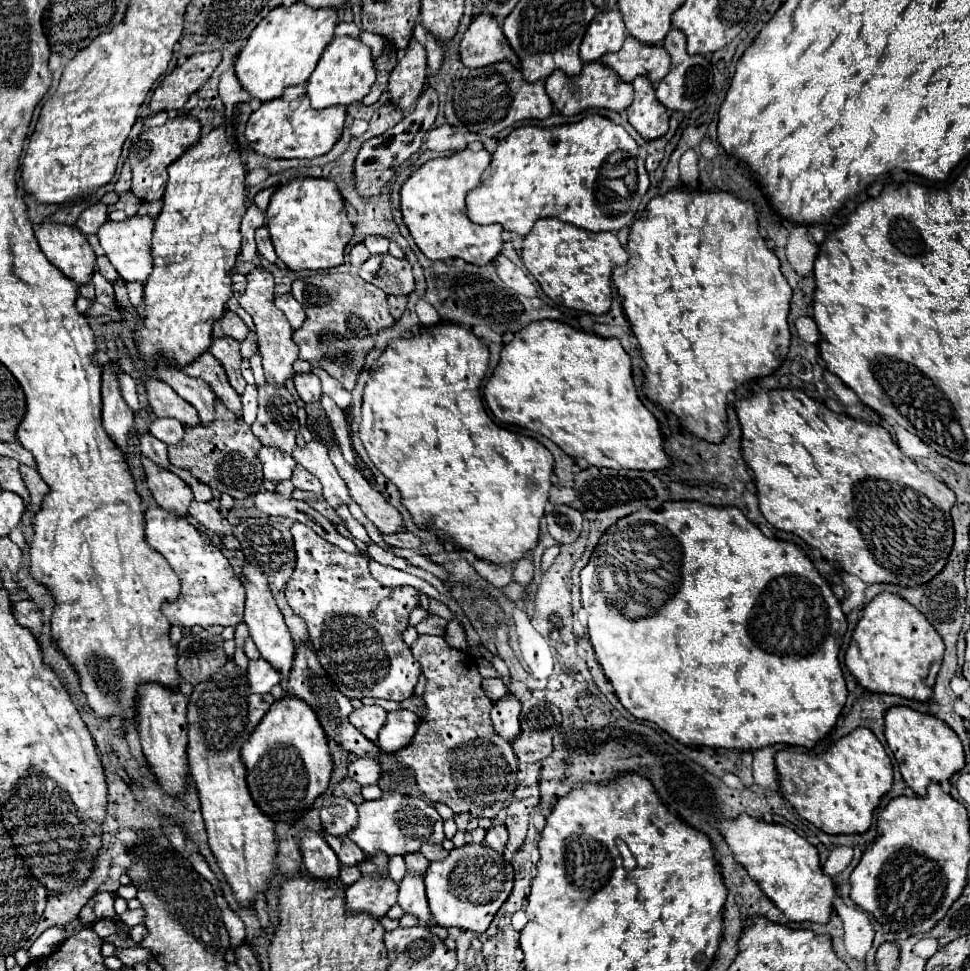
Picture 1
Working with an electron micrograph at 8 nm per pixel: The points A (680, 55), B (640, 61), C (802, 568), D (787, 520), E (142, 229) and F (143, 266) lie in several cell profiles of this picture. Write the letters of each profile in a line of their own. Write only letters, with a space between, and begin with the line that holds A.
A
B
C
D
E F

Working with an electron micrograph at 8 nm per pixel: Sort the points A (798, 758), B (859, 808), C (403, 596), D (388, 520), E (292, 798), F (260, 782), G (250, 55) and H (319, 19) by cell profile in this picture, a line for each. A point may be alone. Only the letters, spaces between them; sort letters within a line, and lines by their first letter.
A B
C
D
E F
G H

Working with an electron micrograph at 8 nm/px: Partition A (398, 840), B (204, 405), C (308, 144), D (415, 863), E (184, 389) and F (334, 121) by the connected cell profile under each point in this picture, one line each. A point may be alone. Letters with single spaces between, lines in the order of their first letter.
A
B E
C F
D

